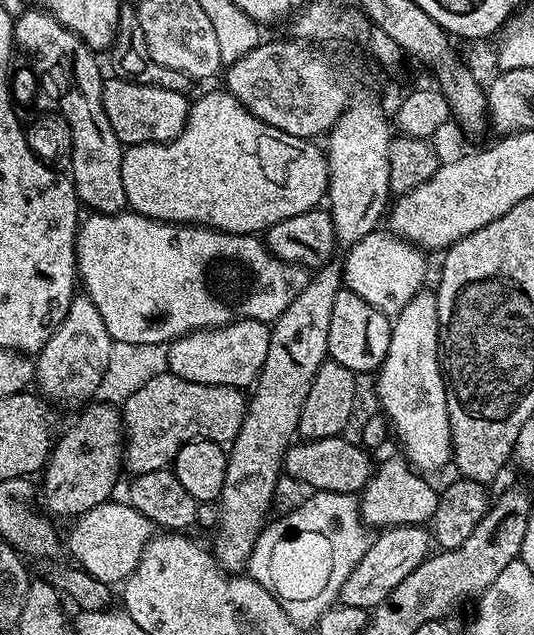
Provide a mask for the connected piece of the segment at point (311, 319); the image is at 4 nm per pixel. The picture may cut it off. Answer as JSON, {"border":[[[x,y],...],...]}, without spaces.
{"border":[[[330,261],[310,278],[308,285],[295,297],[295,301],[291,301],[291,305],[287,305],[287,309],[271,325],[267,361],[263,361],[263,369],[252,388],[254,391],[253,395],[251,391],[251,398],[247,403],[243,425],[227,451],[229,460],[227,477],[223,481],[219,500],[221,525],[215,531],[217,544],[211,547],[212,554],[224,571],[237,573],[248,564],[251,553],[255,549],[255,541],[261,536],[261,530],[267,526],[267,520],[270,518],[269,506],[273,503],[277,482],[283,479],[285,455],[298,438],[297,426],[303,401],[307,401],[307,393],[311,393],[311,385],[315,381],[317,371],[321,364],[326,362],[329,353],[327,329],[331,329],[331,305],[335,305],[335,297],[342,290],[342,264]]]}

